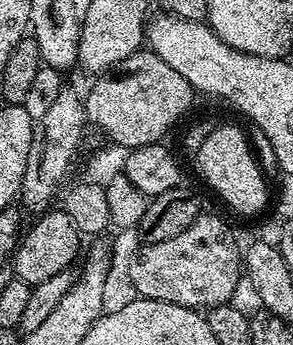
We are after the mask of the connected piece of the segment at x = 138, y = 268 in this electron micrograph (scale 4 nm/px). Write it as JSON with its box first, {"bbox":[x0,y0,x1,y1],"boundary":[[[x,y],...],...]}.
{"bbox":[129,213,243,309],"boundary":[[[201,213],[193,224],[187,226],[183,233],[176,234],[165,241],[145,243],[133,255],[129,263],[129,283],[142,299],[154,299],[164,303],[174,303],[180,307],[208,309],[228,303],[237,291],[237,282],[243,279],[243,255],[237,251],[237,243],[229,232],[229,227],[217,215]]]}

